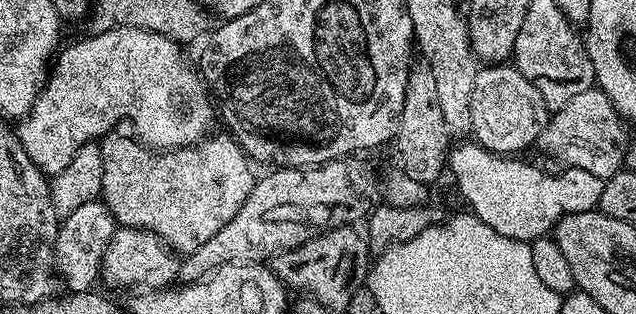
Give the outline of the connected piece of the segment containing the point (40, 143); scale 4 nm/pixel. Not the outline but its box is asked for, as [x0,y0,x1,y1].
[16,25,216,175]

